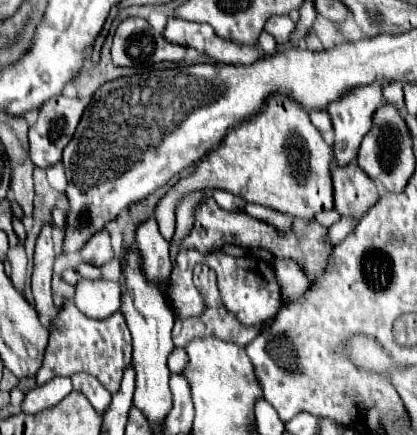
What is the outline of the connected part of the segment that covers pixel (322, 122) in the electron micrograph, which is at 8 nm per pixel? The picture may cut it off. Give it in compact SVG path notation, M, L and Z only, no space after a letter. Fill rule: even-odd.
M326 109L324 111L310 111L310 119L312 119L312 123L316 123L322 137L330 143L334 135L332 135L332 121L328 119L328 111Z

